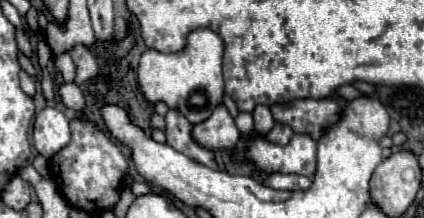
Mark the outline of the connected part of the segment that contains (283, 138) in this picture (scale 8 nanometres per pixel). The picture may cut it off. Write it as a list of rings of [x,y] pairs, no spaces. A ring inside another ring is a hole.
[[[276,124],[268,134],[266,134],[266,140],[268,142],[274,142],[274,144],[288,144],[290,138],[292,138],[292,128],[288,128],[286,124]]]

